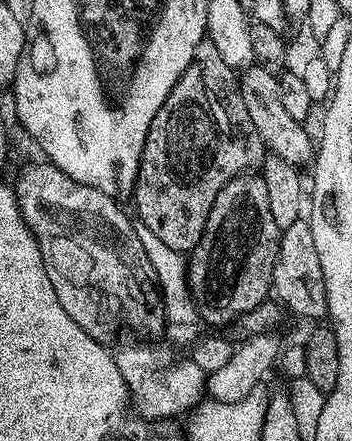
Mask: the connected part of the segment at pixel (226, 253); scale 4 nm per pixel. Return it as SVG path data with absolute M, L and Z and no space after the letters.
M244 173L229 180L225 189L217 193L201 241L189 255L187 285L200 320L204 319L211 329L223 329L219 327L226 328L242 314L249 313L269 299L273 291L271 278L277 261L280 234L277 221L273 221L273 213L269 210L269 192L262 174Z

